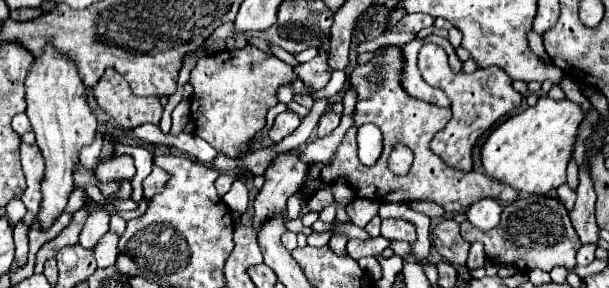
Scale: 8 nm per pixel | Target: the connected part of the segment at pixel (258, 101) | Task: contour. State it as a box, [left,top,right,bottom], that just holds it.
[191,45,297,157]

